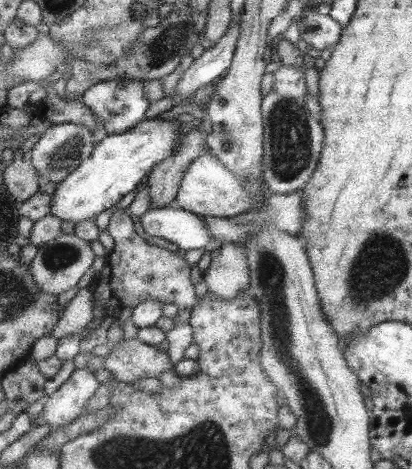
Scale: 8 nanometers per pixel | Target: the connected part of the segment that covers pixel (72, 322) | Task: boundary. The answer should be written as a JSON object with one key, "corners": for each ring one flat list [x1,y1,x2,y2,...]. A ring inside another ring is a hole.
{"corners":[[89,286,80,289,77,295,62,311,62,316,53,330,53,335,59,340,63,335,83,333,94,318,93,293]]}

